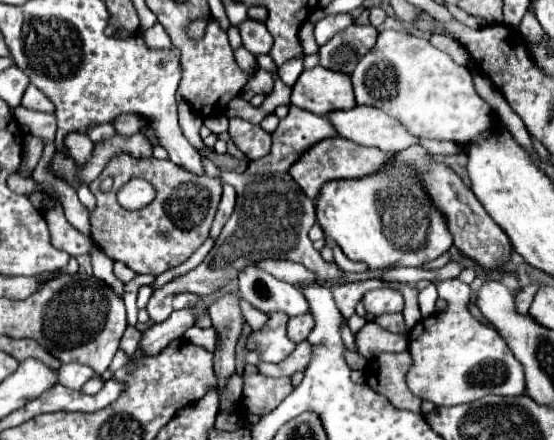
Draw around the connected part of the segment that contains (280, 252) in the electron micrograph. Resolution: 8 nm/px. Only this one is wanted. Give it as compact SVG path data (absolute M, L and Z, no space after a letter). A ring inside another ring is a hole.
M222 173L222 181L230 183L236 189L234 213L224 225L212 251L196 269L188 271L182 277L172 279L170 283L162 285L152 293L146 311L150 315L150 321L154 323L162 323L170 317L170 313L174 311L172 309L174 295L185 291L202 297L212 295L214 291L226 287L240 273L240 269L264 259L288 259L302 263L304 267L316 273L318 281L338 279L342 275L336 263L326 263L322 255L312 247L308 231L316 223L314 201L306 197L306 193L302 193L300 185L290 177L290 173L278 173L278 175Z

